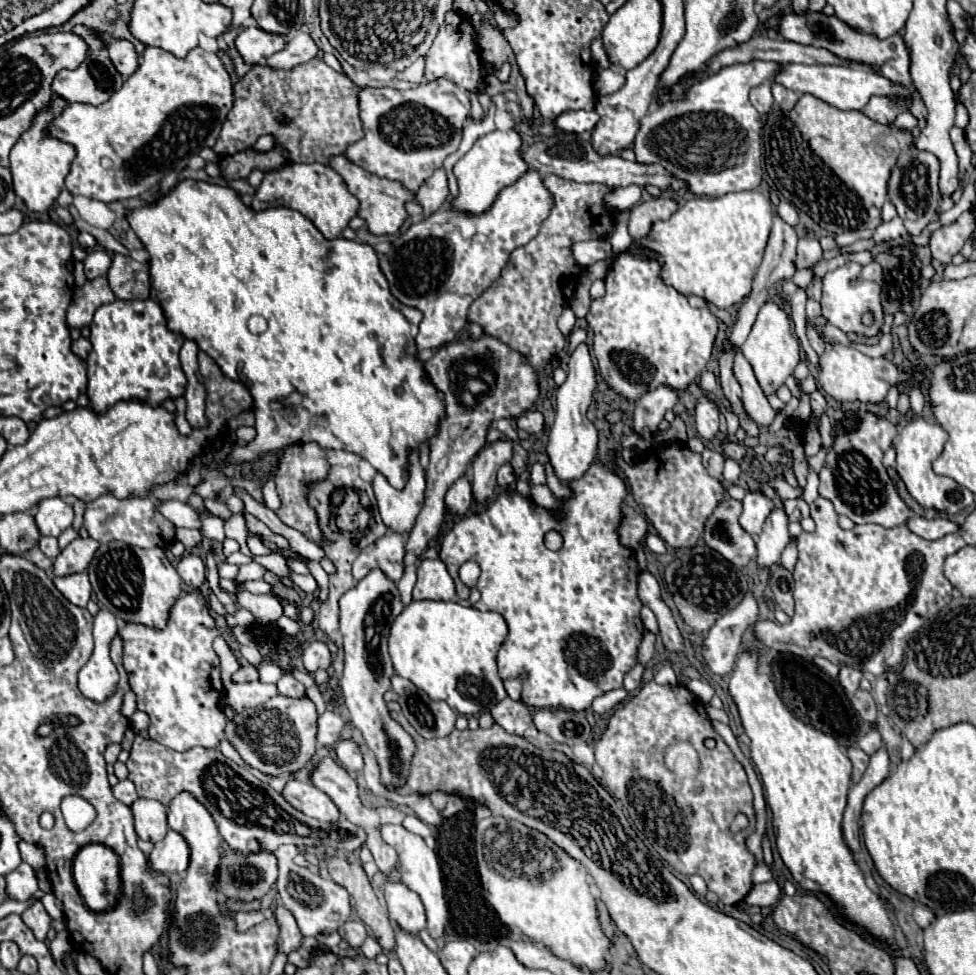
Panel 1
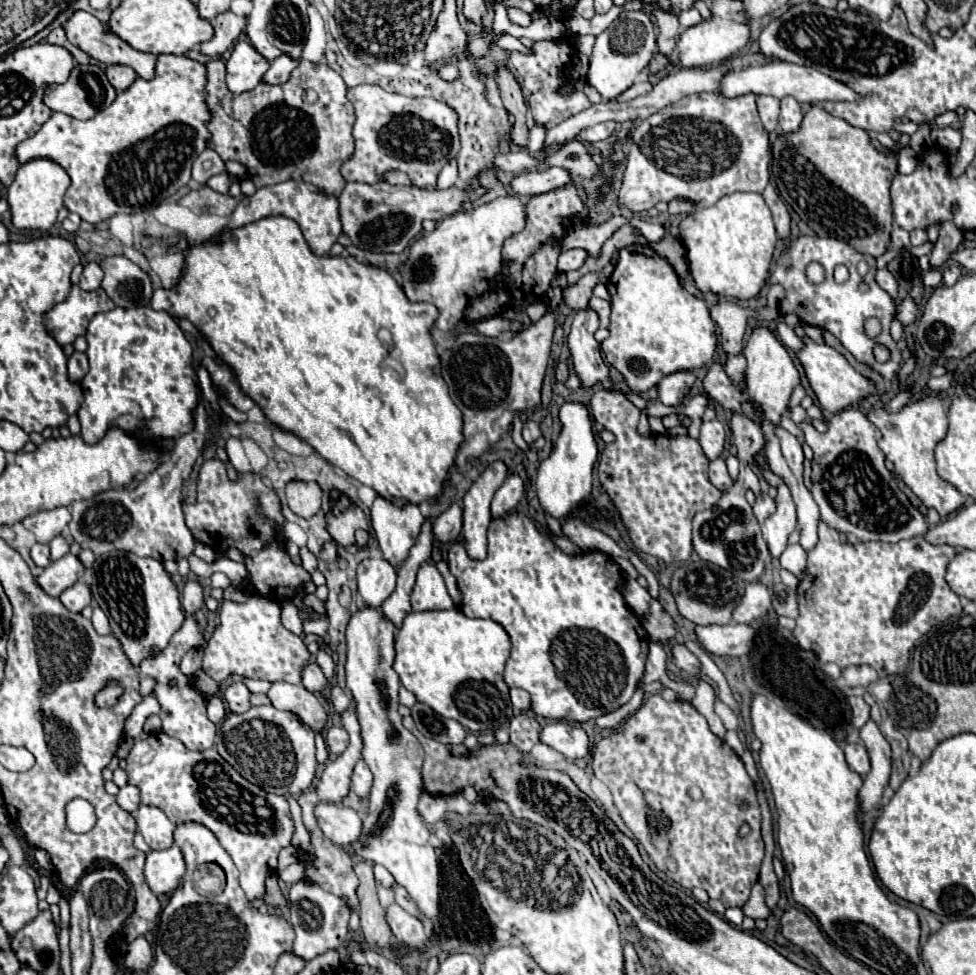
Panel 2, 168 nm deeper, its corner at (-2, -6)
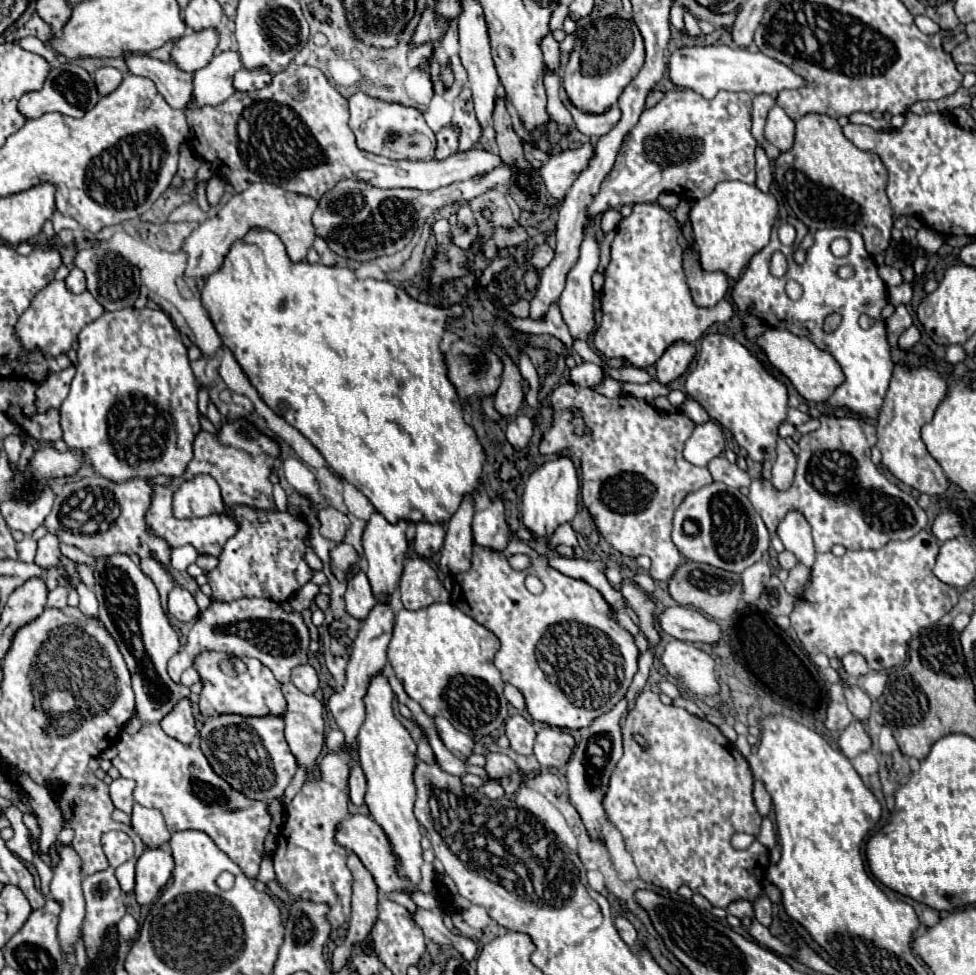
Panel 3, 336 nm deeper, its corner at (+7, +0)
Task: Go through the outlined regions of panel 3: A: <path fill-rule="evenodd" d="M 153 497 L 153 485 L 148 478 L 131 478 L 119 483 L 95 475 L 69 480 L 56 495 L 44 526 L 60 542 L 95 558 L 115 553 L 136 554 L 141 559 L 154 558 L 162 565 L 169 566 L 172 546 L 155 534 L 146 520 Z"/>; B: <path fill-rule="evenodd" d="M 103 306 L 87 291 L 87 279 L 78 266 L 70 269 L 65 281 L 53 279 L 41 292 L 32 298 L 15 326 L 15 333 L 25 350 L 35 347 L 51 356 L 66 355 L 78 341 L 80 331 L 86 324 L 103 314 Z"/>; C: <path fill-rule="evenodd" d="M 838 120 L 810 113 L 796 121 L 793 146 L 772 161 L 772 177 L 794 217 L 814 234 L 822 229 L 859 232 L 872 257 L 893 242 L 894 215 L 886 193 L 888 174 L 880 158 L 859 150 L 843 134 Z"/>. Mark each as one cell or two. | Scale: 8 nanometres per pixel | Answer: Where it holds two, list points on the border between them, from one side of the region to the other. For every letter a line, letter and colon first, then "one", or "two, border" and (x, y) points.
A: one
B: two, border (64, 281), (66, 287), (73, 293), (81, 293), (86, 290)
C: one

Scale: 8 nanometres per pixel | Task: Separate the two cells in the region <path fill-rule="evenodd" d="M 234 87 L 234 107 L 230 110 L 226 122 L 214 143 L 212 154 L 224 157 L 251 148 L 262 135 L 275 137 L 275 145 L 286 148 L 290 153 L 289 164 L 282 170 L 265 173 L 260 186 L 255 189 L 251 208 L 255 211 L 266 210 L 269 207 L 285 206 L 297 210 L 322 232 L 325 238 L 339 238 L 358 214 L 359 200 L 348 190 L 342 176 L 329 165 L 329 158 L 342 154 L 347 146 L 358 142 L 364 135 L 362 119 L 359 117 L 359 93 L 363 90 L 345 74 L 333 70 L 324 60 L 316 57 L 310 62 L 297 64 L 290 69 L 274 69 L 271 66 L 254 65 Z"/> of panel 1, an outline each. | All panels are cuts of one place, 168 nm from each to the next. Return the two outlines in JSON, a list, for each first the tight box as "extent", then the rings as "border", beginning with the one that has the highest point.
[{"extent":[212,57,364,165],"border":[[[316,57],[310,62],[297,64],[290,69],[274,69],[271,66],[254,65],[234,87],[234,107],[214,143],[212,154],[224,157],[251,148],[262,135],[275,137],[275,145],[290,153],[289,163],[314,162],[329,165],[329,158],[342,154],[347,146],[358,142],[364,135],[362,119],[359,117],[359,93],[363,90],[345,74],[333,70],[324,60]]]},{"extent":[250,162,359,240],"border":[[[316,162],[313,164],[289,163],[282,170],[265,173],[255,193],[250,203],[253,210],[262,211],[278,206],[297,210],[311,220],[328,240],[339,238],[349,226],[350,220],[357,216],[359,209],[358,198],[348,190],[342,176],[330,165]]]}]

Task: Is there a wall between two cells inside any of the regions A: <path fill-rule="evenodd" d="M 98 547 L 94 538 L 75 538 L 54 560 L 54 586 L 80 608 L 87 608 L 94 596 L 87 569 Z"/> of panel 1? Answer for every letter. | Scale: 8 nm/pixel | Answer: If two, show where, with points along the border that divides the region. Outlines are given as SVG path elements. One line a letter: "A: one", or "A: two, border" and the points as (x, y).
A: two, border (86, 571), (70, 573), (55, 576)

